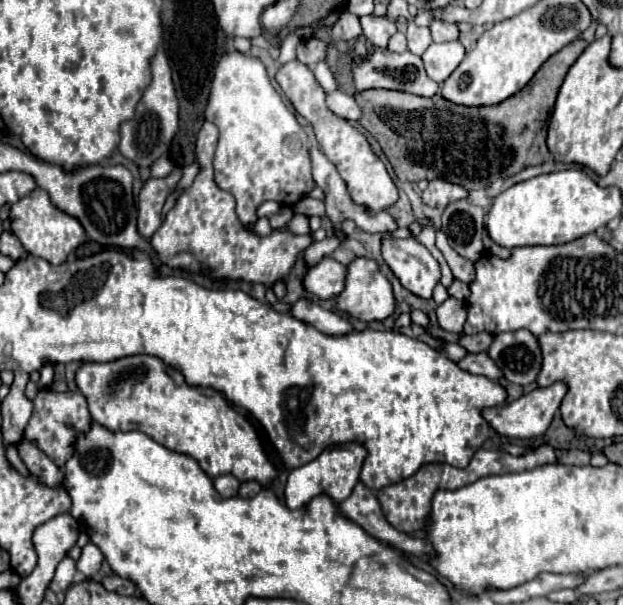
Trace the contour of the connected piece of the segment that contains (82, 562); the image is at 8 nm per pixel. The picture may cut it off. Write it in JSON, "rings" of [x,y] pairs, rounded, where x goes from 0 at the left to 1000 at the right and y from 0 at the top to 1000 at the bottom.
{"rings":[[[143,898],[143,901],[133,904],[130,924],[124,927],[124,944],[127,944],[133,954],[146,957],[146,954],[152,954],[156,944],[162,940],[162,931],[165,931],[165,914],[162,914],[149,898]]]}

